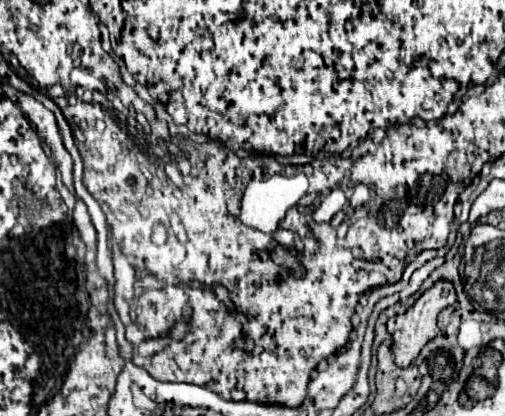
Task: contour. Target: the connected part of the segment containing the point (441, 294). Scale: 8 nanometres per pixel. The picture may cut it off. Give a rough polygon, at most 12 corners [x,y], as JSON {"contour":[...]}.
{"contour":[[441,280],[395,317],[393,358],[407,368],[439,334],[437,316],[455,302]]}

